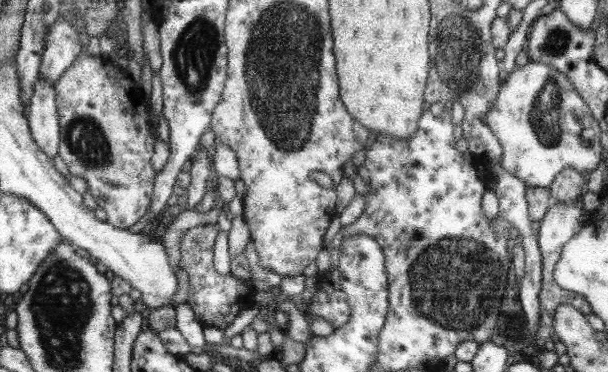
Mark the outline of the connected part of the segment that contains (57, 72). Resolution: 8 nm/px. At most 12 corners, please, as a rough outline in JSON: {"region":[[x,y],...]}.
{"region":[[58,20],[44,36],[40,78],[58,84],[82,52],[77,28]]}

